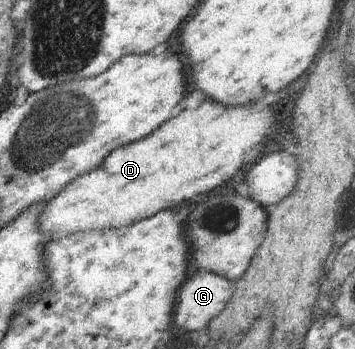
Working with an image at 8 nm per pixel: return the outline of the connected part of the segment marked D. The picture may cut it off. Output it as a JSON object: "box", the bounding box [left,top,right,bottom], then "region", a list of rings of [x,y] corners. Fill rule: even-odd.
{"box":[38,99,276,236],"region":[[[205,99],[198,108],[182,110],[180,116],[171,117],[145,138],[112,150],[102,166],[70,182],[70,186],[46,201],[42,218],[38,218],[38,228],[52,236],[119,229],[150,218],[170,206],[178,206],[196,194],[214,190],[216,186],[228,182],[244,166],[244,152],[250,148],[260,150],[266,144],[268,136],[274,132],[274,124],[276,116],[274,112],[270,114],[270,108],[254,110],[252,103],[238,108],[222,108],[220,104]]]}

